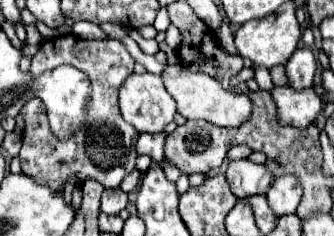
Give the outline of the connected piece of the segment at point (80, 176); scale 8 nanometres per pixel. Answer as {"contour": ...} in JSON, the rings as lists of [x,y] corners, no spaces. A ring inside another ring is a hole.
{"contour":[[[64,35],[48,39],[40,45],[40,51],[32,57],[32,75],[40,75],[42,71],[54,69],[58,65],[72,65],[90,77],[92,83],[90,121],[88,121],[90,129],[76,131],[66,141],[54,139],[44,103],[32,97],[20,111],[20,115],[26,121],[22,135],[22,149],[18,155],[22,163],[22,173],[32,177],[40,185],[48,185],[52,191],[64,189],[70,177],[76,177],[80,185],[86,179],[94,179],[104,189],[116,189],[120,181],[130,171],[134,171],[134,161],[138,155],[136,153],[138,131],[122,119],[118,109],[118,89],[124,77],[128,77],[128,73],[134,71],[134,59],[126,51],[126,47],[116,39],[92,41],[92,39],[80,39],[76,35]]]}

